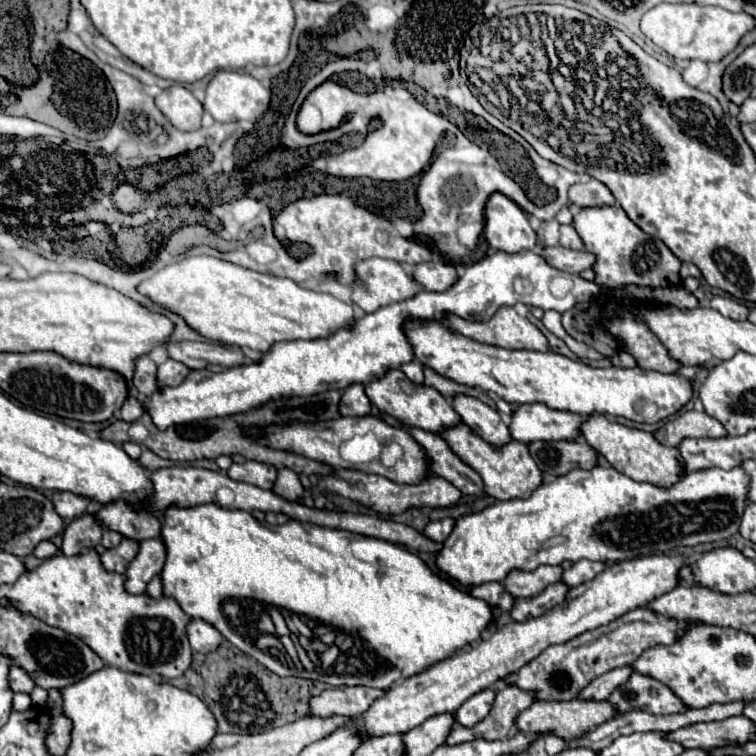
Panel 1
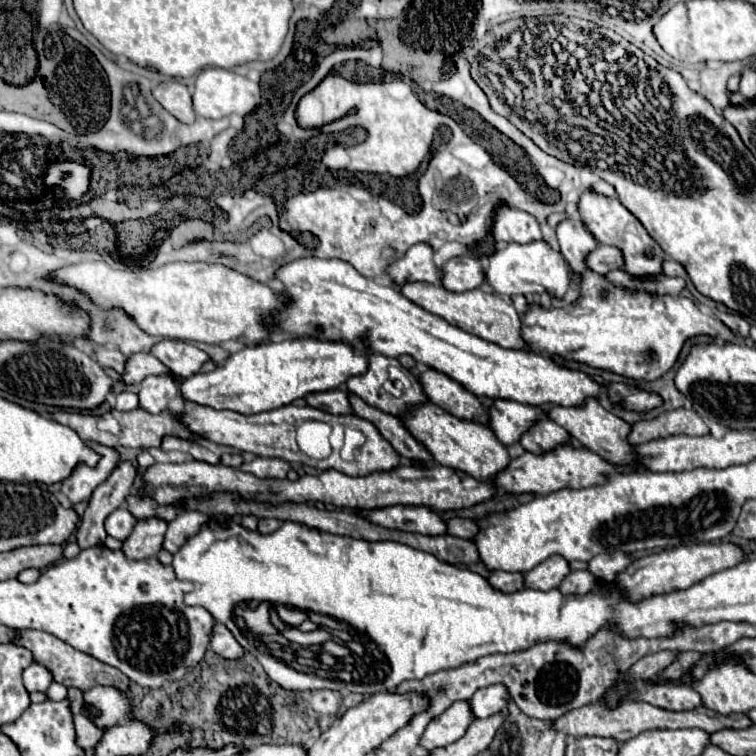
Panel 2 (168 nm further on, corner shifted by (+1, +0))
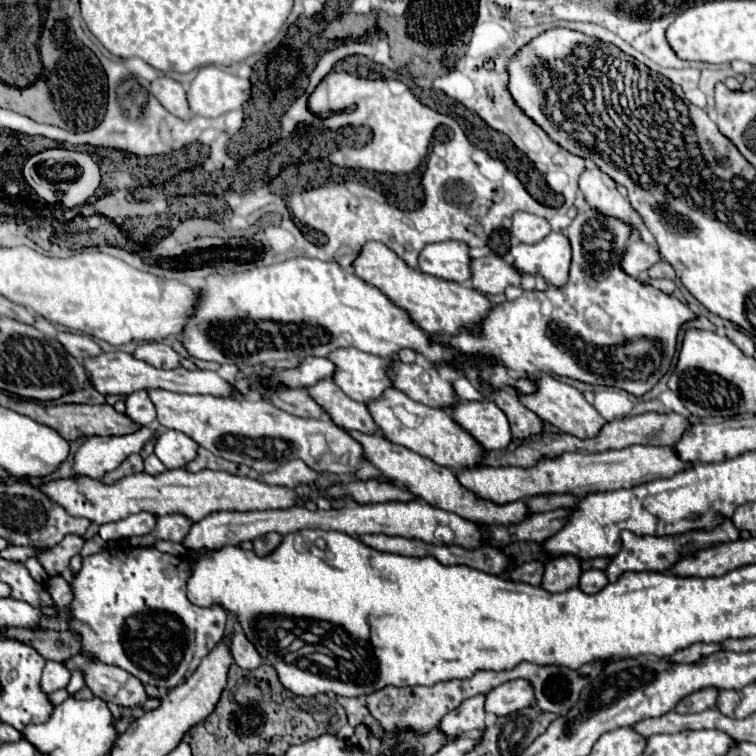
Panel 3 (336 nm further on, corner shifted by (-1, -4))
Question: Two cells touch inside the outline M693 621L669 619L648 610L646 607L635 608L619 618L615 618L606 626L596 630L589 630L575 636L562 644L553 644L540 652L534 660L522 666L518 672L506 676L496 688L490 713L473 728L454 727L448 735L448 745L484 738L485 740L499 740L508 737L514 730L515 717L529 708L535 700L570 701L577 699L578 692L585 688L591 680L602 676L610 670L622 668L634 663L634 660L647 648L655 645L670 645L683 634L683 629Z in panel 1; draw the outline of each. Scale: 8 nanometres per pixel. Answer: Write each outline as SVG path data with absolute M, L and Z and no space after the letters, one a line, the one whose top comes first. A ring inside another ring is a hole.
M635 608L606 626L589 630L562 644L553 644L540 652L534 660L522 666L518 672L506 676L502 684L515 684L522 690L535 691L536 700L570 701L577 699L578 692L591 680L610 670L634 663L647 648L655 645L670 645L683 634L683 629L693 621L669 619L648 610Z
M500 684L496 688L490 713L473 728L454 727L448 735L448 745L484 738L485 740L499 740L508 737L514 730L515 717L529 708L536 700L535 691L522 690L515 684Z

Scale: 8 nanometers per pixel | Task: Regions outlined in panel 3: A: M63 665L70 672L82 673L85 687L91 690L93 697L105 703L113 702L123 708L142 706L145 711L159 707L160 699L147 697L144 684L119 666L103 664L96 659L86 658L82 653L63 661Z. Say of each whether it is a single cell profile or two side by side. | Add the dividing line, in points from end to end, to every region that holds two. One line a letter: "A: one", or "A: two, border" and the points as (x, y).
A: one

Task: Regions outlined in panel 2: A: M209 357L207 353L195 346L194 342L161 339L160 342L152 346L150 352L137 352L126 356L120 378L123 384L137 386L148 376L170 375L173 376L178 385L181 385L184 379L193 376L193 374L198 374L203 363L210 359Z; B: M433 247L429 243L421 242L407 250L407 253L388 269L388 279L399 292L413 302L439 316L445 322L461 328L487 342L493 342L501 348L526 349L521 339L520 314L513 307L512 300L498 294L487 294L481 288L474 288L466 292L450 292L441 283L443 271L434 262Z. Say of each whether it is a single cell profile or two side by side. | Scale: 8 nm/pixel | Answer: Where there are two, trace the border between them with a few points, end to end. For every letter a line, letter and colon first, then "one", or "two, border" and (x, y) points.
A: two, border (149, 353), (155, 355), (174, 373), (184, 378)
B: two, border (440, 283), (417, 280), (404, 281), (395, 286)

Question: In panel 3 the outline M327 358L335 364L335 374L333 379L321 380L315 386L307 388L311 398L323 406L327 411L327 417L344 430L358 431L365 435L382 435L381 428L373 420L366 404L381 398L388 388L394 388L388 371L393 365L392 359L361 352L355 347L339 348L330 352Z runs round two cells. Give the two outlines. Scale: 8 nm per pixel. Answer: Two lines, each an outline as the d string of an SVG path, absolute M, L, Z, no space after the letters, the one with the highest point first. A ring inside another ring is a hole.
M355 347L339 348L327 356L335 364L333 382L352 400L369 404L393 387L388 369L392 359L361 352Z
M332 379L321 380L315 386L307 388L307 392L317 404L325 408L327 417L344 430L382 435L381 428L373 420L367 406L349 398Z

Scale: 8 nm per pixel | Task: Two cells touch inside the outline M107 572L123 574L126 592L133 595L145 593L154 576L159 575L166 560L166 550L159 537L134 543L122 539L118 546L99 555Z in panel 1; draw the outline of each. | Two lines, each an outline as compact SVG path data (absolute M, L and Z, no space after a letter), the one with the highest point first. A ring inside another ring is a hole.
M159 537L139 543L136 556L123 573L126 592L133 595L145 593L146 587L154 576L159 575L166 560L166 550Z
M122 539L118 546L99 555L99 560L107 572L123 574L128 563L136 556L138 549L139 543L134 543L134 540Z

